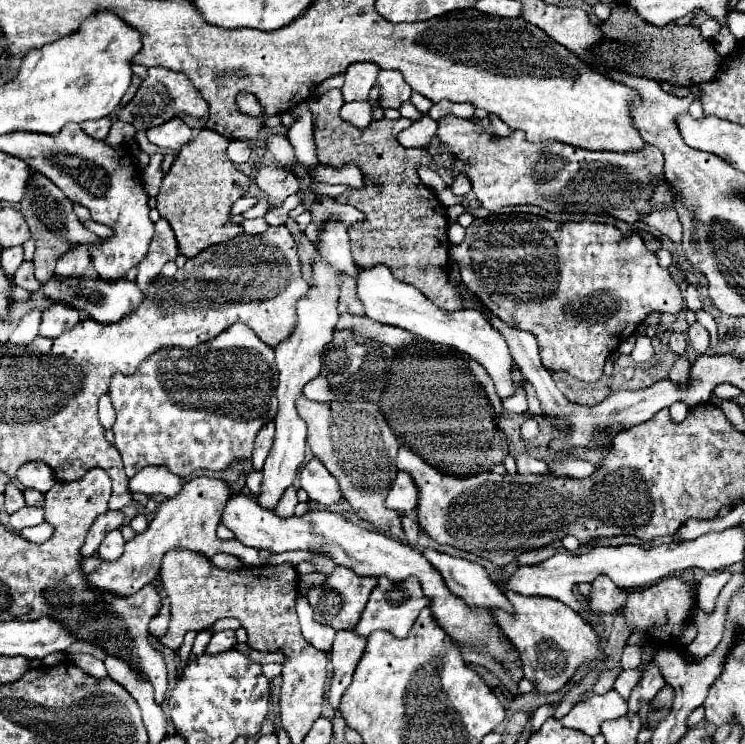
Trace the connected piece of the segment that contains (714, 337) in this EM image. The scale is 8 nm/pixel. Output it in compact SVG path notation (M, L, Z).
M704 310L697 311L697 321L709 332L710 334L710 347L715 348L718 342L718 328L714 318Z

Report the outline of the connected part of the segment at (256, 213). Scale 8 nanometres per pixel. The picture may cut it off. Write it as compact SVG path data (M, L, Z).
M261 198L253 208L249 208L247 212L243 212L241 216L243 218L261 218L261 216L265 216L265 212L267 212L267 200Z

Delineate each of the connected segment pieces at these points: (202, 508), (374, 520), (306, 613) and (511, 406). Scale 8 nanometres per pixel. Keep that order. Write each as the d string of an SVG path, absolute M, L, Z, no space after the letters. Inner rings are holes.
M195 476L185 482L179 494L159 504L149 528L143 534L137 534L133 540L125 542L123 556L117 562L101 562L101 566L93 574L89 574L89 582L99 590L129 596L157 578L161 558L169 548L183 546L189 550L197 550L209 558L213 558L217 552L223 552L223 540L215 536L215 528L219 524L221 504L225 504L229 496L229 488L231 486L227 480L209 476Z
M301 396L297 400L297 412L307 424L307 444L313 456L317 456L337 478L341 494L351 502L355 514L371 528L383 530L397 540L405 540L401 516L383 504L393 484L393 476L397 474L395 456L399 442L377 404L369 400L353 400L353 404L333 400L321 404Z
M299 596L297 600L297 614L299 614L299 624L301 624L301 632L303 636L315 646L315 648L321 648L325 652L331 650L333 646L333 638L335 638L335 630L327 624L319 624L315 618L313 618L313 608L309 606L309 602L305 598Z
M519 388L513 396L505 398L505 400L503 400L503 408L505 408L505 412L509 412L509 414L525 414L525 412L527 412L527 398L525 398L523 388Z

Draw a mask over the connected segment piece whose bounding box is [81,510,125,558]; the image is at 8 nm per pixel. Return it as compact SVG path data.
M107 510L105 514L99 514L95 518L89 534L87 534L87 542L81 548L81 556L83 558L89 558L91 554L95 554L97 548L99 548L99 544L105 538L105 534L111 532L111 530L115 530L115 528L121 528L123 522L125 522L123 510Z

